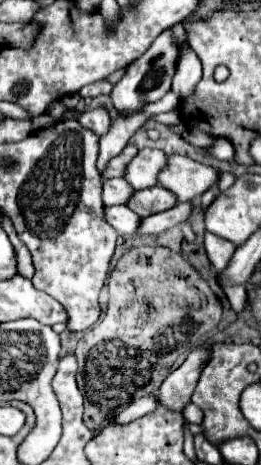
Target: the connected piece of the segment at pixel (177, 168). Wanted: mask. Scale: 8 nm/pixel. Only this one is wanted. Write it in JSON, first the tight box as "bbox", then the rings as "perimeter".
{"bbox":[158,154,218,202],"perimeter":[[[170,154],[168,164],[160,170],[158,176],[158,184],[162,188],[168,188],[178,202],[192,200],[216,182],[218,170],[180,154]]]}

